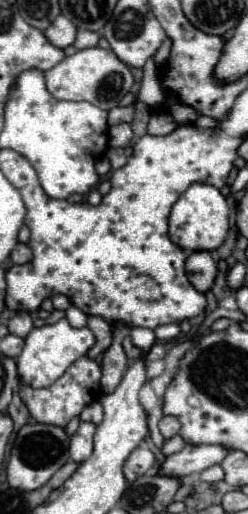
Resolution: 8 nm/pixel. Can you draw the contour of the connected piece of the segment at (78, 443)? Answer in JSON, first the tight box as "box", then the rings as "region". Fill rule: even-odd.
{"box":[69,422,95,464],"region":[[[81,422],[79,430],[73,434],[71,444],[69,444],[69,454],[71,460],[75,460],[77,464],[87,460],[93,452],[93,436],[95,436],[95,426],[89,422]]]}

